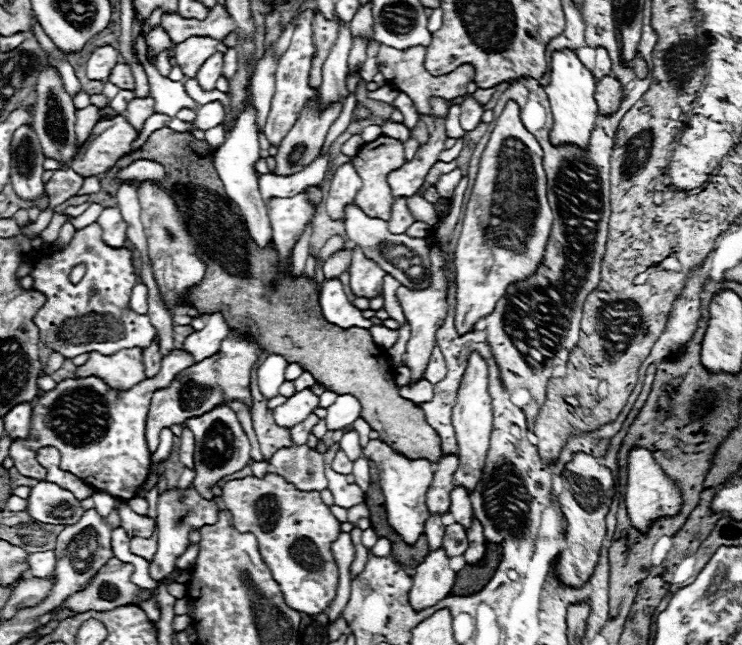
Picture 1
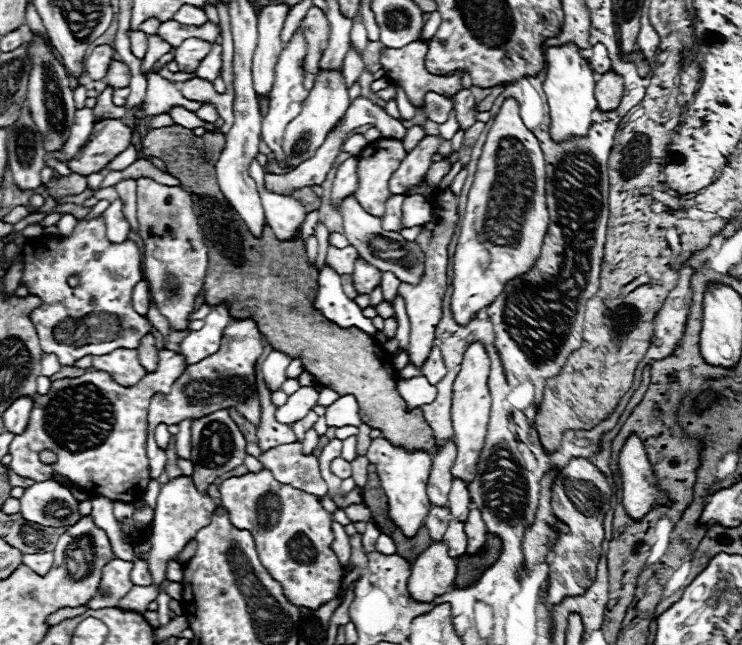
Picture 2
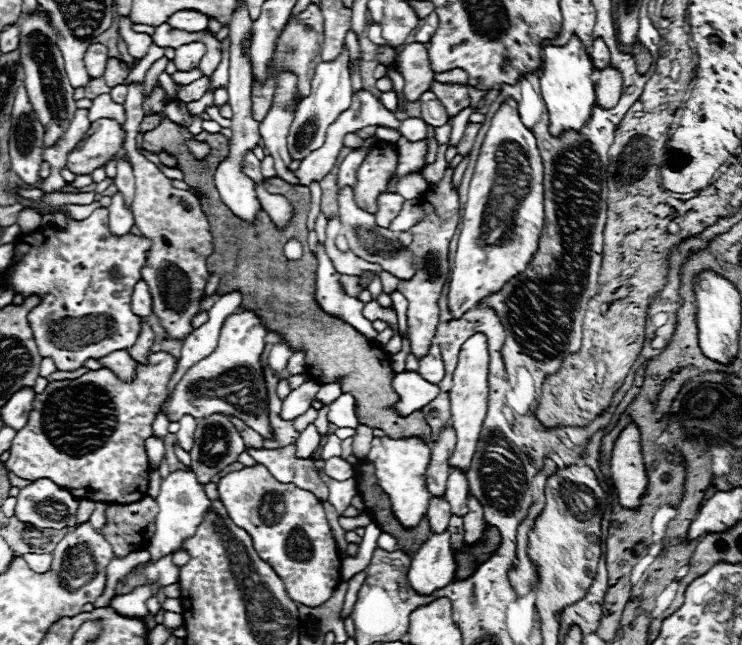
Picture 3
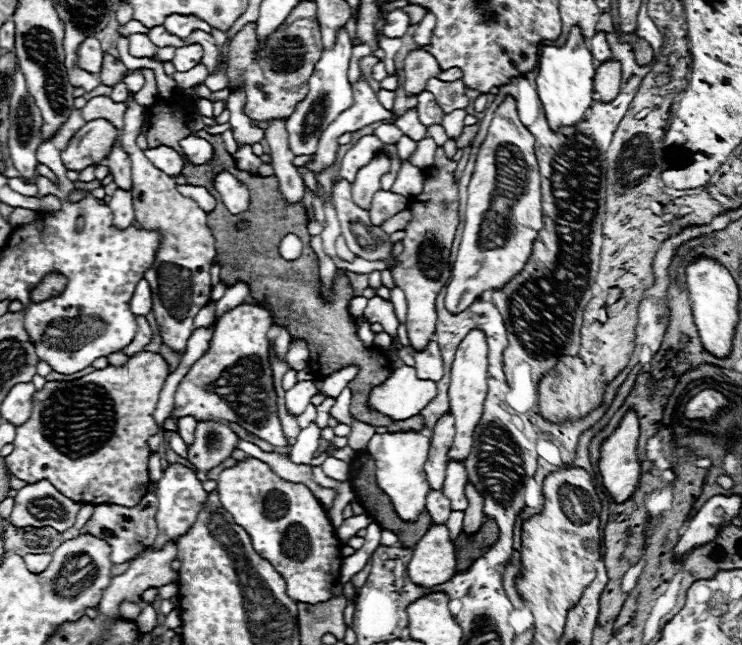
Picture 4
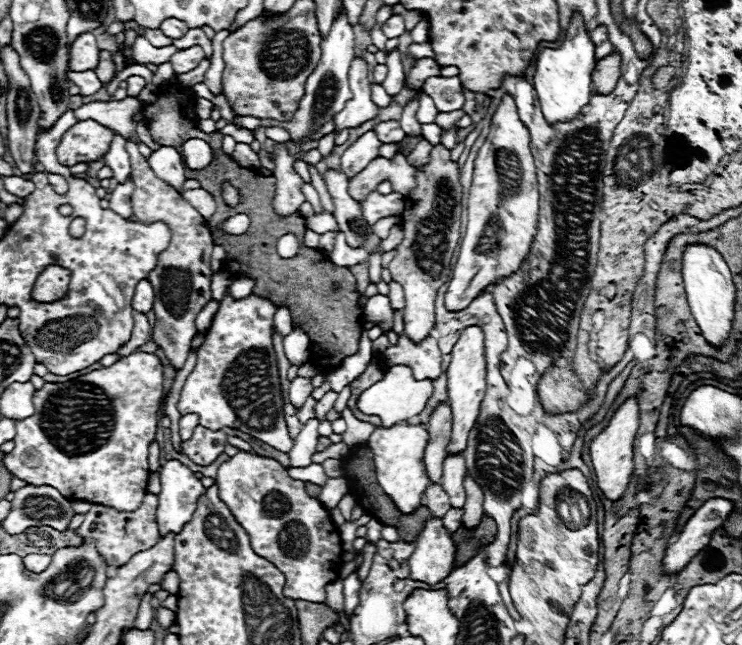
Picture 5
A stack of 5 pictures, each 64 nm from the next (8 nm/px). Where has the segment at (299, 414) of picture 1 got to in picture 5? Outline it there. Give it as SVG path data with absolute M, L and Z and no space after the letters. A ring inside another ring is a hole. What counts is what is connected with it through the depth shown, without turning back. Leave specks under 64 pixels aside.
M296 376L296 378L292 380L292 386L290 386L290 392L288 392L288 398L290 398L290 402L292 402L296 408L300 408L300 406L306 402L306 398L312 394L312 390L314 390L314 386L312 386L310 378Z

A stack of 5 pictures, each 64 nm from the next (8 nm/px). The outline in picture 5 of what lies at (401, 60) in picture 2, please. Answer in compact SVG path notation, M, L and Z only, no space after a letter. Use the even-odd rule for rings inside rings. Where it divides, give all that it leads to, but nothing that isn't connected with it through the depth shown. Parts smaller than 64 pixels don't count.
M424 58L424 60L418 60L414 66L412 66L412 70L410 70L410 74L408 74L408 86L410 88L422 88L422 84L424 84L424 80L428 78L428 76L438 76L440 74L440 66L434 62L434 60L430 60L430 58Z

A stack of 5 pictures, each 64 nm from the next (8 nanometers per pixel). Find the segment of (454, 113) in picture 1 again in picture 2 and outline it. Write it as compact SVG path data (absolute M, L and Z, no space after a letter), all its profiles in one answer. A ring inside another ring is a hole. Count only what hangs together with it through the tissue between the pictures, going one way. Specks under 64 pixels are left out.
M450 112L448 120L446 120L444 124L440 124L440 128L438 128L438 134L440 134L440 138L442 138L442 140L450 140L450 138L456 134L456 130L458 130L458 128L460 128L460 126L458 126L456 114L454 114L454 112Z

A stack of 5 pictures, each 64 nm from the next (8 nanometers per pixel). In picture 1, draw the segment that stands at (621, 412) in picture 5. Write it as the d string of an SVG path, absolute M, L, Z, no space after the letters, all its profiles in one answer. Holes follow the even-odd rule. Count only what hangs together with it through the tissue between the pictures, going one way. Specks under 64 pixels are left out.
M634 446L628 452L626 470L628 470L628 482L626 482L624 502L626 502L626 510L628 510L628 516L630 516L634 528L638 528L640 532L646 532L654 518L676 516L680 512L680 506L682 506L680 490L676 488L676 484L672 480L668 480L668 476L660 470L660 466L656 466L650 450Z

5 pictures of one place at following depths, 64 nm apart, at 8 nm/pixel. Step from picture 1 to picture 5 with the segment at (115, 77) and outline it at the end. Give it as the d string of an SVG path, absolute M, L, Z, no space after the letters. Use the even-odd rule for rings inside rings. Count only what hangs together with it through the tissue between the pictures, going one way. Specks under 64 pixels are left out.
M100 50L100 60L98 60L98 66L94 68L94 72L102 82L108 82L112 78L114 64L112 64L112 54L108 50Z

